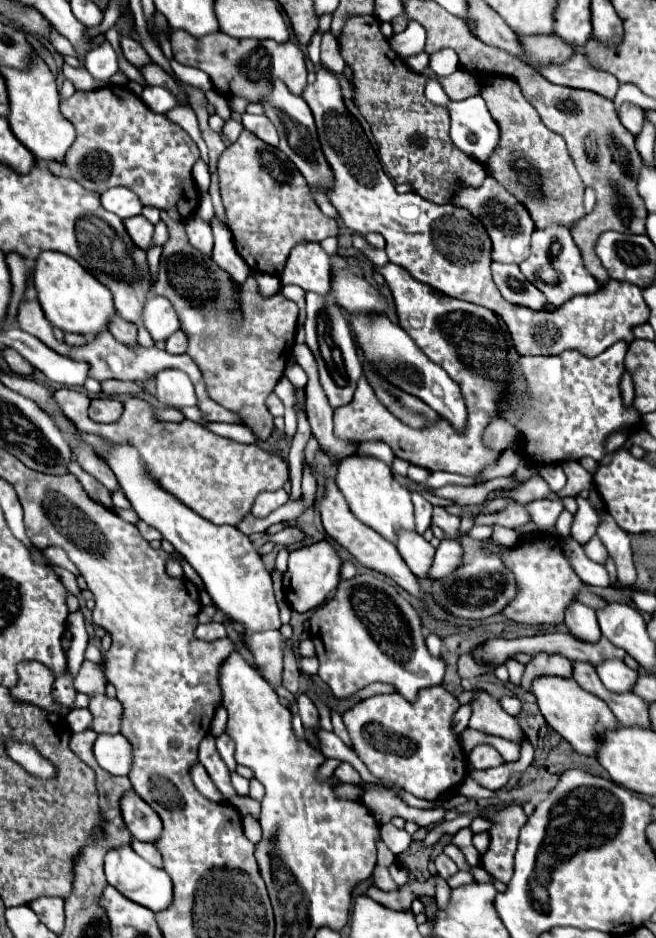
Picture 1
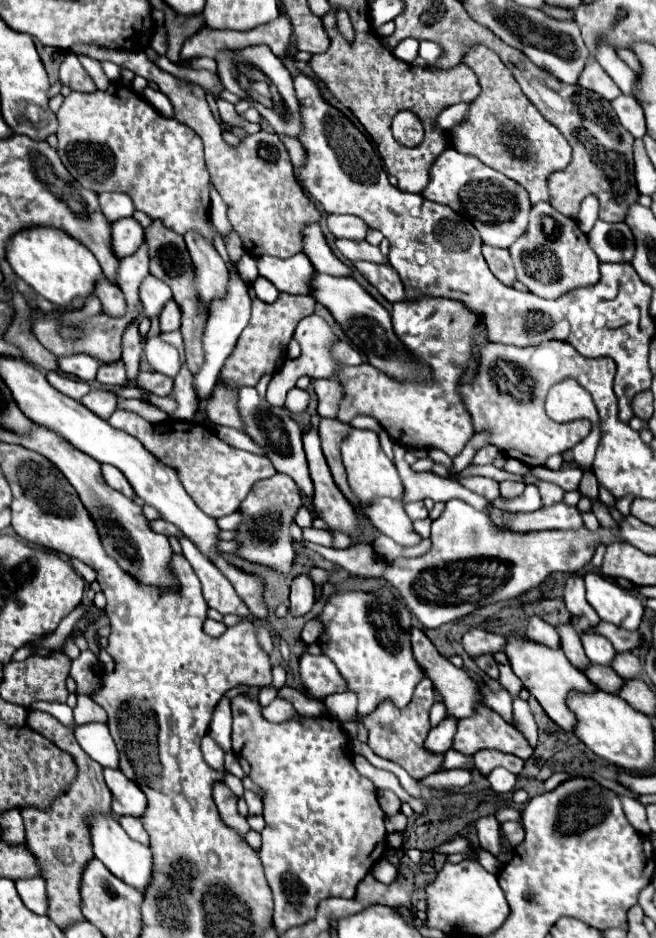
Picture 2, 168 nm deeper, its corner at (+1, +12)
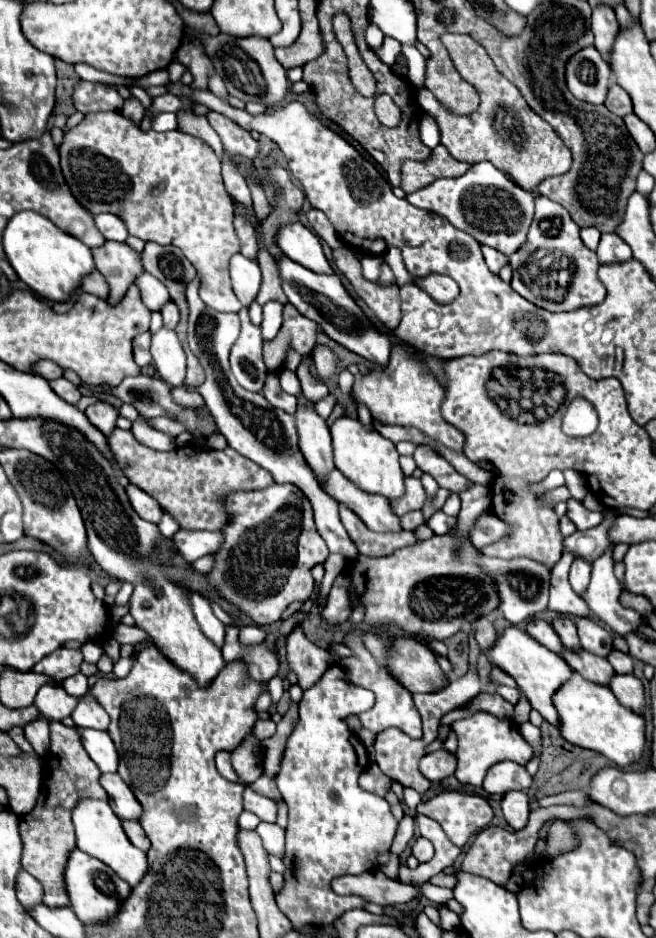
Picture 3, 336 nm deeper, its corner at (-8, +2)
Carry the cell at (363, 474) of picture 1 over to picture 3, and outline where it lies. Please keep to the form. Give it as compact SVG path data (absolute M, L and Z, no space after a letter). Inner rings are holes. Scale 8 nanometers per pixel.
M342 416L330 426L334 446L334 466L352 480L358 488L380 494L386 498L400 498L404 494L404 474L398 464L398 452L394 442L380 436L376 430L364 426L358 418Z

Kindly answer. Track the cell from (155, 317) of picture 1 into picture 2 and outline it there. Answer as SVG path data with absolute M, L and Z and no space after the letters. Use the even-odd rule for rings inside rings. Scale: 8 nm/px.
M151 274L141 282L139 296L141 296L147 318L157 318L163 312L167 300L173 298L171 288L167 284L163 284L161 280L157 280L155 276L151 276Z

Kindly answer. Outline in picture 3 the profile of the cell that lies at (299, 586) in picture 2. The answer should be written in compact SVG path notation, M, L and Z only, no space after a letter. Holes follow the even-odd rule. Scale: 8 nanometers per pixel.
M296 628L286 640L286 660L288 668L298 676L298 686L308 690L314 686L316 680L326 672L332 664L330 654L324 648L312 644L304 634L302 628Z

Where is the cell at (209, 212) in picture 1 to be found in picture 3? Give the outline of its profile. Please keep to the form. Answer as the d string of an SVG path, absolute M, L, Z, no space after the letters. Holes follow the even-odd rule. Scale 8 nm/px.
M242 307L238 316L242 330L230 352L232 372L240 386L244 386L250 392L262 392L266 380L266 366L262 360L260 328L250 324L247 307Z

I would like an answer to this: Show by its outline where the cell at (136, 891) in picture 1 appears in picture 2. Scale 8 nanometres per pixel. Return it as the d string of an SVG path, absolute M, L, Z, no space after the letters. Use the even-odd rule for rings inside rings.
M101 814L91 818L91 842L95 858L99 858L119 880L131 884L133 888L139 888L139 892L147 892L147 884L151 884L151 872L153 872L153 856L147 846L131 840L113 816L101 816Z

